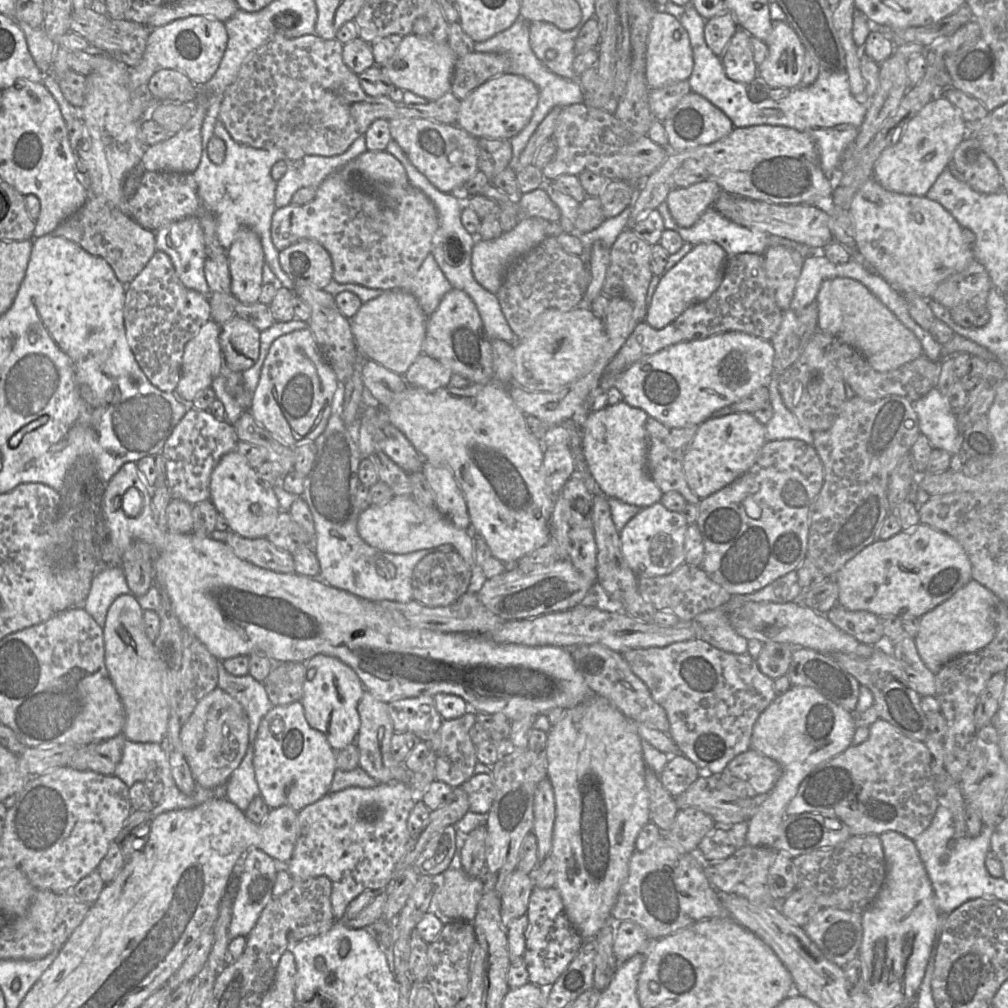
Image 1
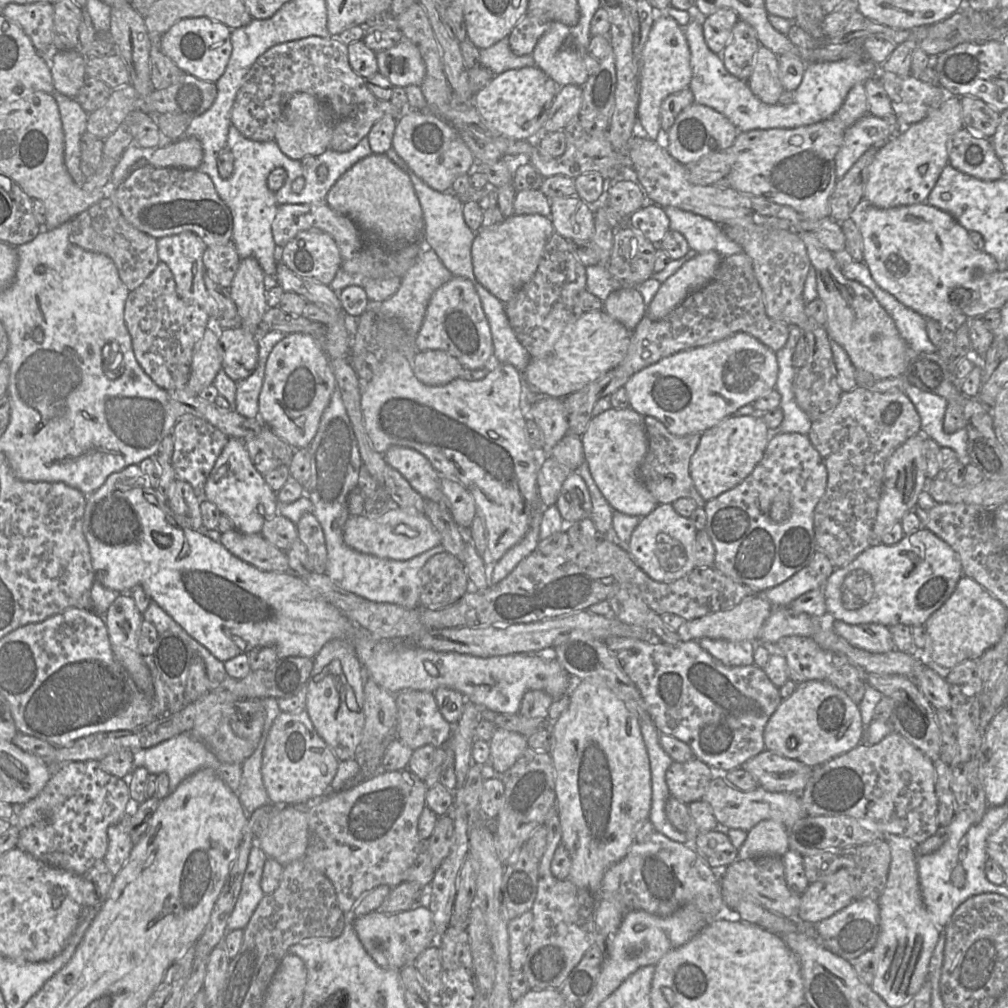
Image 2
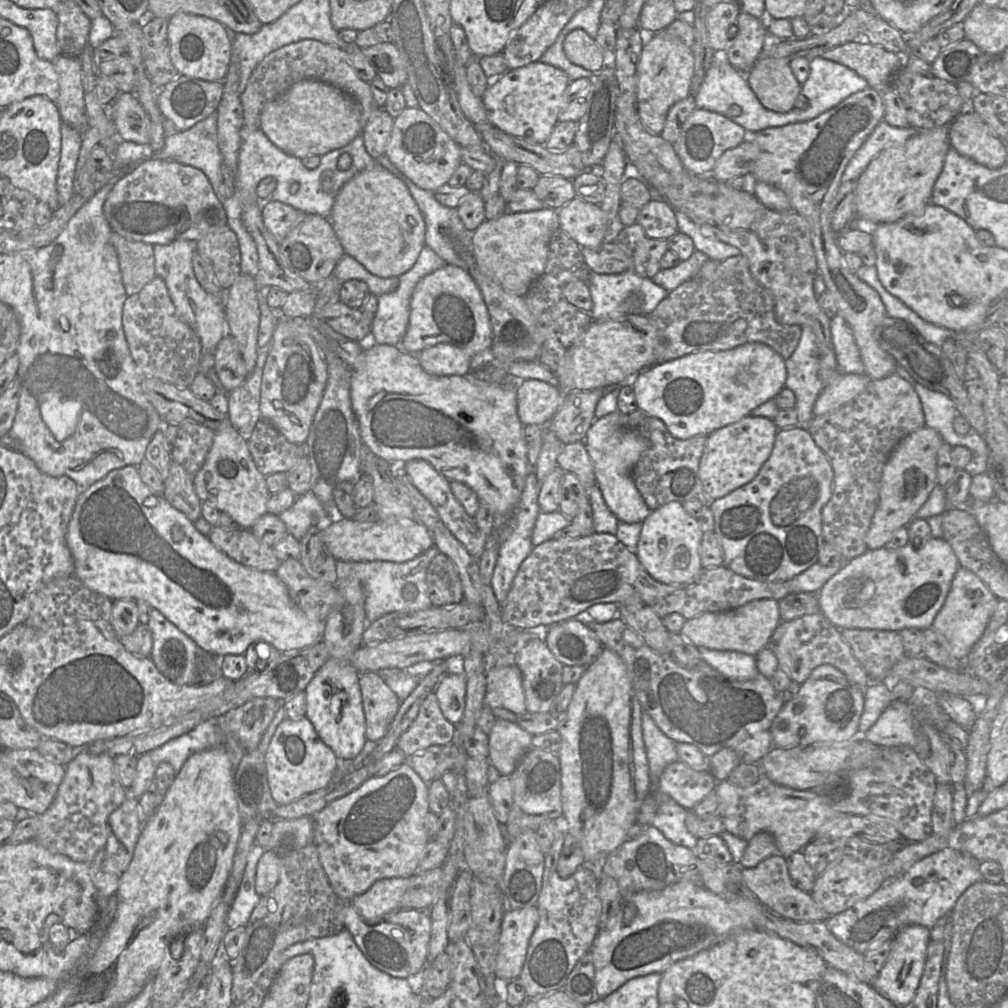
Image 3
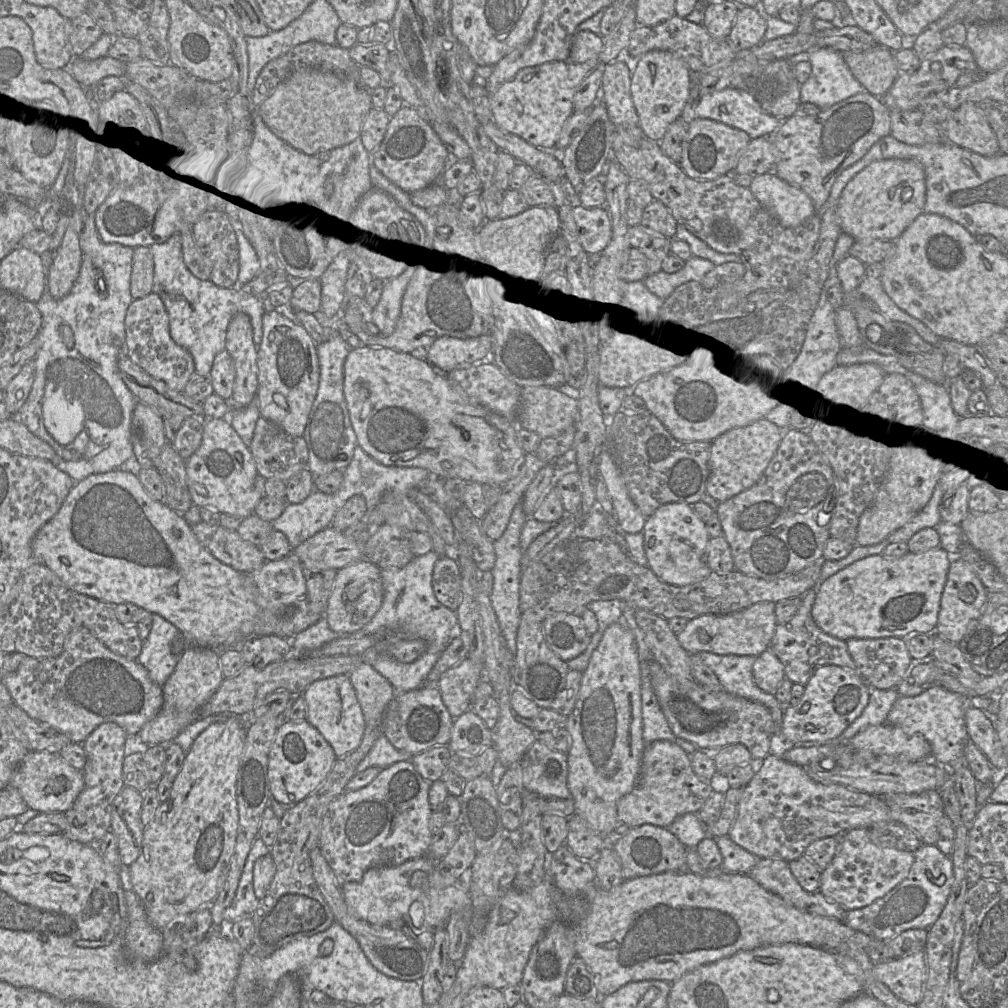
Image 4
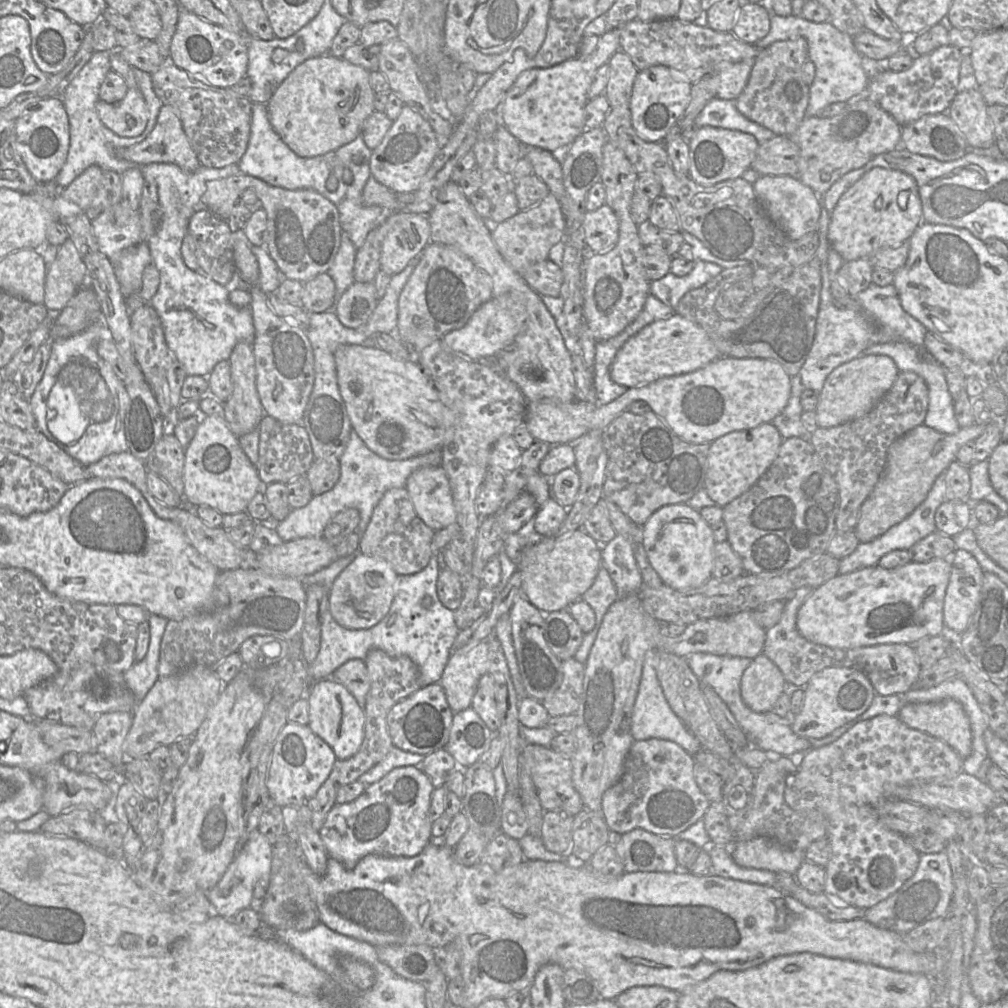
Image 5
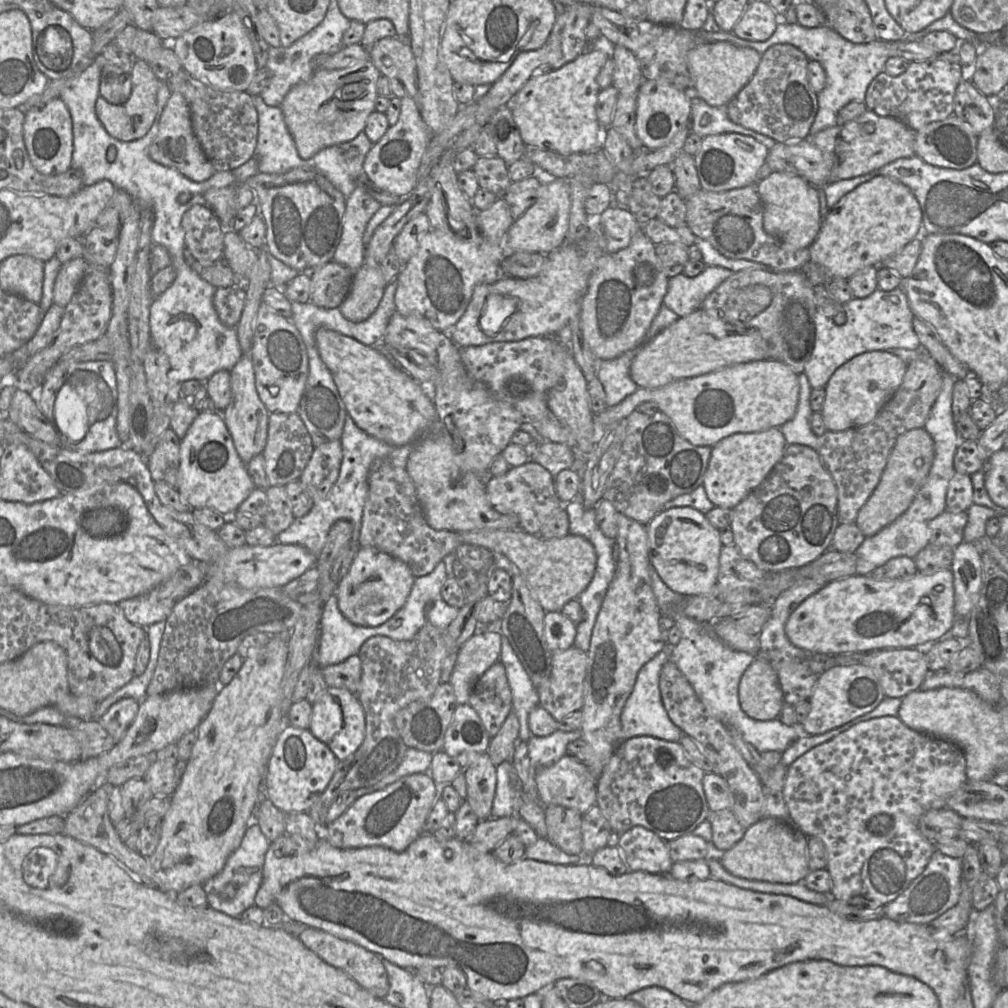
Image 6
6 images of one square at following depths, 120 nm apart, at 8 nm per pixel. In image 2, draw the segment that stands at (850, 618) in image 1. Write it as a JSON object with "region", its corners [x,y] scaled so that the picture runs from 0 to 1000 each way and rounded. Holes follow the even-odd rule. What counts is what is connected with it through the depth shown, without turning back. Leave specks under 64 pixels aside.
{"region":[[[826,614],[826,624],[844,640],[866,648],[888,644],[882,623],[871,618],[841,619]]]}

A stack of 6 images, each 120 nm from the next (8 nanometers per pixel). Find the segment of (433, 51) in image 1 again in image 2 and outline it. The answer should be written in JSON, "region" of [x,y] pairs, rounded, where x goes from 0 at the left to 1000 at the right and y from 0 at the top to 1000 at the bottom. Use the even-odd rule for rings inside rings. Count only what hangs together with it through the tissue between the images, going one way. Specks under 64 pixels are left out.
{"region":[[[399,39],[391,47],[373,53],[375,72],[391,86],[417,85],[423,68],[412,44]]]}

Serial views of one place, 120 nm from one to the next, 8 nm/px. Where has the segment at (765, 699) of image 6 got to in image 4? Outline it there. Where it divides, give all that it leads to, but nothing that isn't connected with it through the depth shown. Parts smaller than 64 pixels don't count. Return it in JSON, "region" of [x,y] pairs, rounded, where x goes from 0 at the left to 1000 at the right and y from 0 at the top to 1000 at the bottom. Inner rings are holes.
{"region":[[[763,644],[750,652],[746,669],[751,682],[764,688],[767,688],[780,673],[777,660]]]}

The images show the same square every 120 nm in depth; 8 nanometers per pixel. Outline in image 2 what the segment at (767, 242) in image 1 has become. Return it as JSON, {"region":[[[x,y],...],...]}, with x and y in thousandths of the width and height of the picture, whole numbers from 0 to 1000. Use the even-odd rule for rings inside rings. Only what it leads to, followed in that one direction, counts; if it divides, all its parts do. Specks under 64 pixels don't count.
{"region":[[[659,205],[665,228],[675,230],[684,246],[691,251],[712,250],[717,256],[737,250],[730,240],[721,235],[716,224],[695,213],[671,205]]]}

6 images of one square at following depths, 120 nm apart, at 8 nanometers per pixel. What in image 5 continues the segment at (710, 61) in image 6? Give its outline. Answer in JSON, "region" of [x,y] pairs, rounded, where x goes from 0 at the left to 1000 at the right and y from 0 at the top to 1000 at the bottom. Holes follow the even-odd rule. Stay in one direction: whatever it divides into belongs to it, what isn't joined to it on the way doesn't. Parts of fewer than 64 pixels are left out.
{"region":[[[749,59],[710,63],[709,72],[706,73],[713,78],[710,96],[729,100],[740,86],[748,63]]]}

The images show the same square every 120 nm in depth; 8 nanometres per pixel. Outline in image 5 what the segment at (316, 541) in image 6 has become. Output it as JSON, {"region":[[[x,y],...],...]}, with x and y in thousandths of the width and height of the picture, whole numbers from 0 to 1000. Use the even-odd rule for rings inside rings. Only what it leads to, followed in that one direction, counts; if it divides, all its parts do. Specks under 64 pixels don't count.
{"region":[[[351,426],[341,449],[337,453],[337,473],[332,482],[317,491],[312,491],[308,498],[299,504],[289,505],[286,512],[279,518],[272,519],[275,530],[282,538],[306,533],[320,533],[321,525],[327,515],[335,508],[352,504],[357,509],[357,517],[352,528],[359,532],[369,509],[382,488],[390,484],[403,482],[405,473],[418,463],[437,462],[438,448],[432,445],[428,448],[402,456],[385,456],[368,447]]]}

